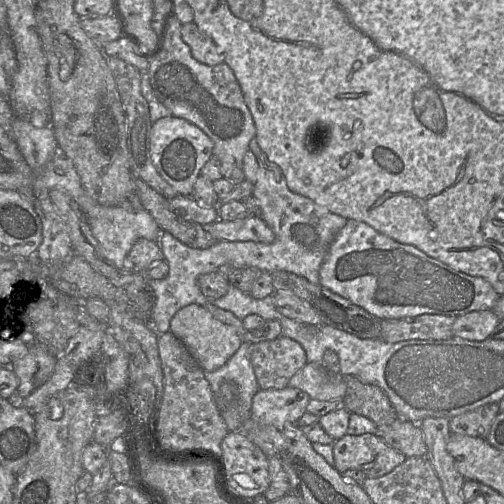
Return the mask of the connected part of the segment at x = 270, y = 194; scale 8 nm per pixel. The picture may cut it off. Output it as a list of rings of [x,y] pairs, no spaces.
[[[255,137],[251,139],[249,149],[258,162],[257,180],[252,196],[257,199],[261,208],[260,217],[274,232],[275,240],[272,243],[217,241],[207,249],[196,249],[183,244],[169,232],[161,231],[158,242],[169,272],[164,279],[147,280],[155,295],[150,326],[158,334],[170,330],[171,319],[181,308],[196,303],[197,297],[202,294],[197,283],[198,277],[214,272],[223,265],[233,268],[251,267],[258,272],[267,273],[287,271],[302,276],[313,284],[320,284],[321,265],[335,236],[348,219],[290,191],[282,170],[269,161]]]

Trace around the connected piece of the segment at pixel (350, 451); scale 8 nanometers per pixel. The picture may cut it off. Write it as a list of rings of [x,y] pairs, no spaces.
[[[376,434],[344,435],[333,443],[335,468],[343,474],[347,470],[363,471],[367,477],[379,478],[390,473],[406,460],[406,456],[388,445]]]

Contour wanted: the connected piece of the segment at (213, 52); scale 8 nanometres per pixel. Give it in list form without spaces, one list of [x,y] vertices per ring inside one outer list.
[[[194,22],[182,24],[181,36],[197,61],[209,66],[224,62],[224,55],[219,47]]]

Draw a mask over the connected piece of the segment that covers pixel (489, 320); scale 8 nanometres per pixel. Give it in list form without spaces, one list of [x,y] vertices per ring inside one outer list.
[[[491,310],[474,311],[455,319],[453,333],[466,340],[484,341],[492,336],[499,322],[499,317]]]

